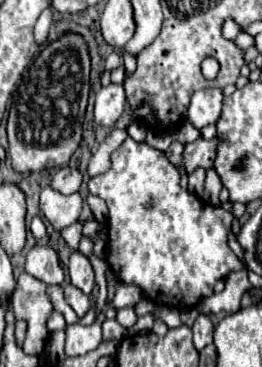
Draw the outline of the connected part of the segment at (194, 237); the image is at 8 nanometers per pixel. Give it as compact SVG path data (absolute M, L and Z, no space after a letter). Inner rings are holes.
M126 137L126 141L112 155L112 167L104 175L92 177L88 181L88 189L108 205L108 265L118 281L138 285L142 293L156 305L164 305L166 301L166 305L172 307L174 303L178 307L194 307L204 297L214 293L214 283L218 279L242 269L240 259L228 247L228 229L234 221L232 213L222 207L210 207L196 195L184 191L180 187L178 169L162 151Z

